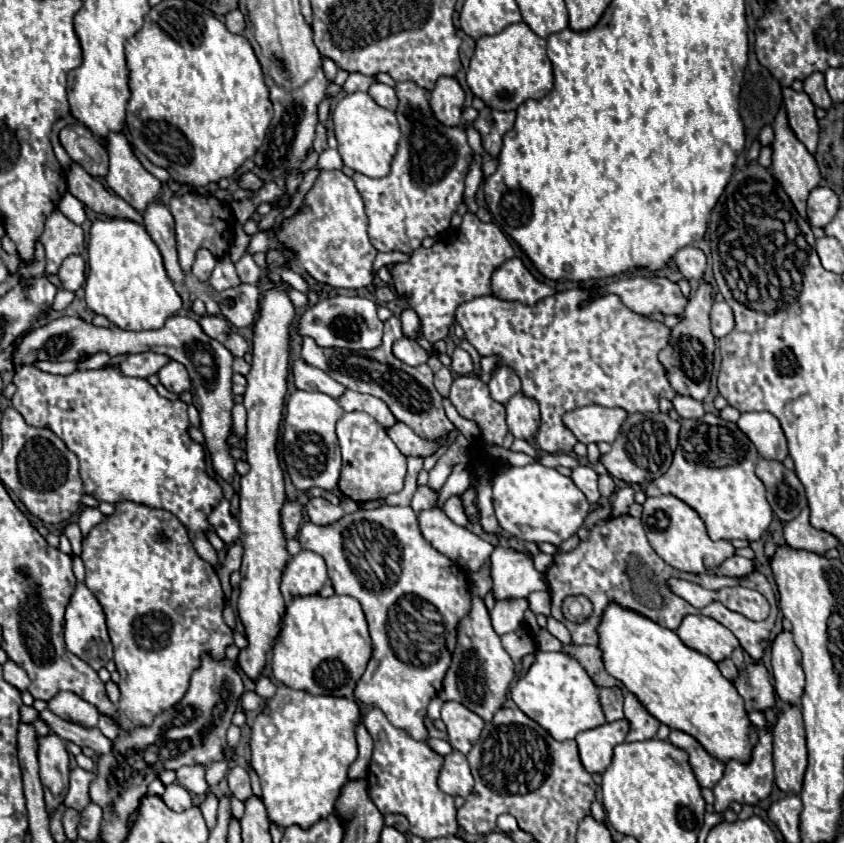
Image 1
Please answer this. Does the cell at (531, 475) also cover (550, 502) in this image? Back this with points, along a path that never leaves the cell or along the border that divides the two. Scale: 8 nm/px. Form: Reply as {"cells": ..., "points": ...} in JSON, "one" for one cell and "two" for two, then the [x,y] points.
{"cells":"one","points":[[539,503]]}

